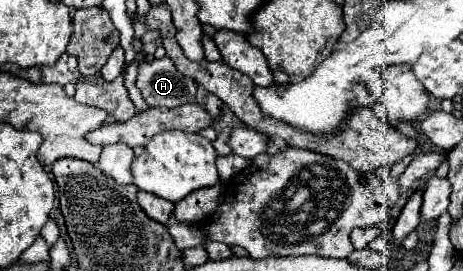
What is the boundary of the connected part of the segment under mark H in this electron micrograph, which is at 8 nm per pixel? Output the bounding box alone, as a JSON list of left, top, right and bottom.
[136,57,198,107]

